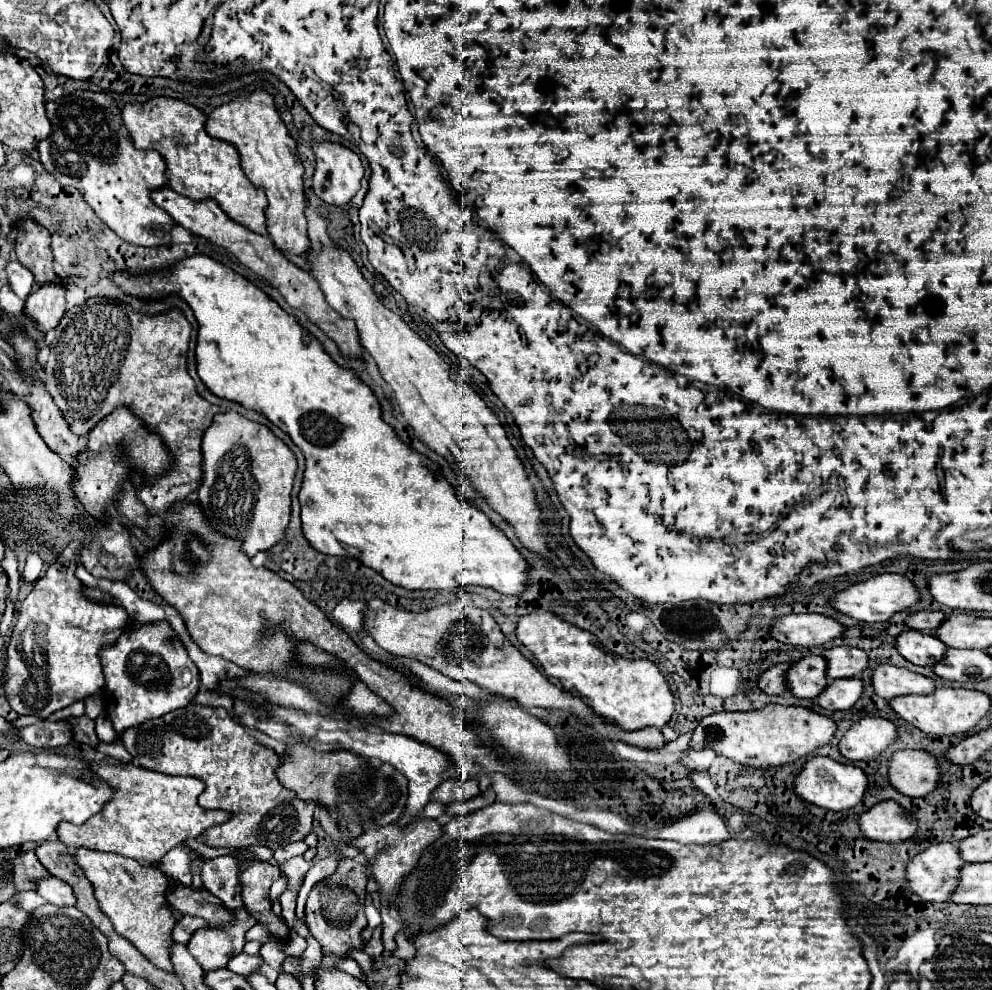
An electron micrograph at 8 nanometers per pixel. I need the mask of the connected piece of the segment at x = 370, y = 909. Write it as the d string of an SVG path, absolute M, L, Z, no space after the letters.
M367 893L367 907L365 907L365 915L367 915L367 919L369 919L369 927L367 927L367 931L365 931L365 941L369 941L369 937L371 937L373 929L381 923L381 915L379 915L379 911L377 911L375 903L373 903L371 893Z

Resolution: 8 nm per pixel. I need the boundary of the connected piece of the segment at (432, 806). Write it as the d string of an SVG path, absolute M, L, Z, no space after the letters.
M431 801L431 803L427 803L427 805L425 805L425 809L423 809L423 817L437 819L437 817L441 817L441 815L445 813L445 809L447 809L447 805L441 805L441 803Z

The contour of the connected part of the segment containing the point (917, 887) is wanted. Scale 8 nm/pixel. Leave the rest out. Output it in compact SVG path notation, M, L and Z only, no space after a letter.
M937 843L917 853L905 867L909 889L927 901L949 901L963 859L953 843Z

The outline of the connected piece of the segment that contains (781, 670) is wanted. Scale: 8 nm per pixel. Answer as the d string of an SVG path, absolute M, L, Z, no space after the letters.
M777 663L773 667L769 667L767 671L763 671L757 679L757 685L761 691L769 693L769 695L783 695L787 693L787 681L785 681L785 671L789 669L787 663Z

